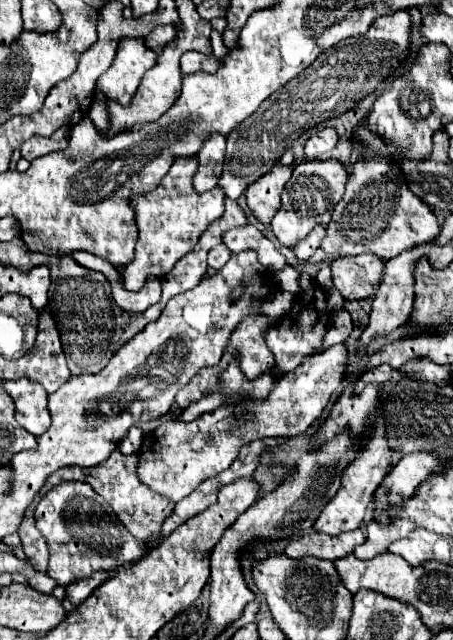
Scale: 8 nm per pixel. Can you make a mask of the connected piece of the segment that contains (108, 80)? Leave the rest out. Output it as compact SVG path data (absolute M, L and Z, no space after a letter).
M143 37L121 39L111 67L99 77L97 87L121 105L129 105L141 77L157 63L157 53L145 45Z

